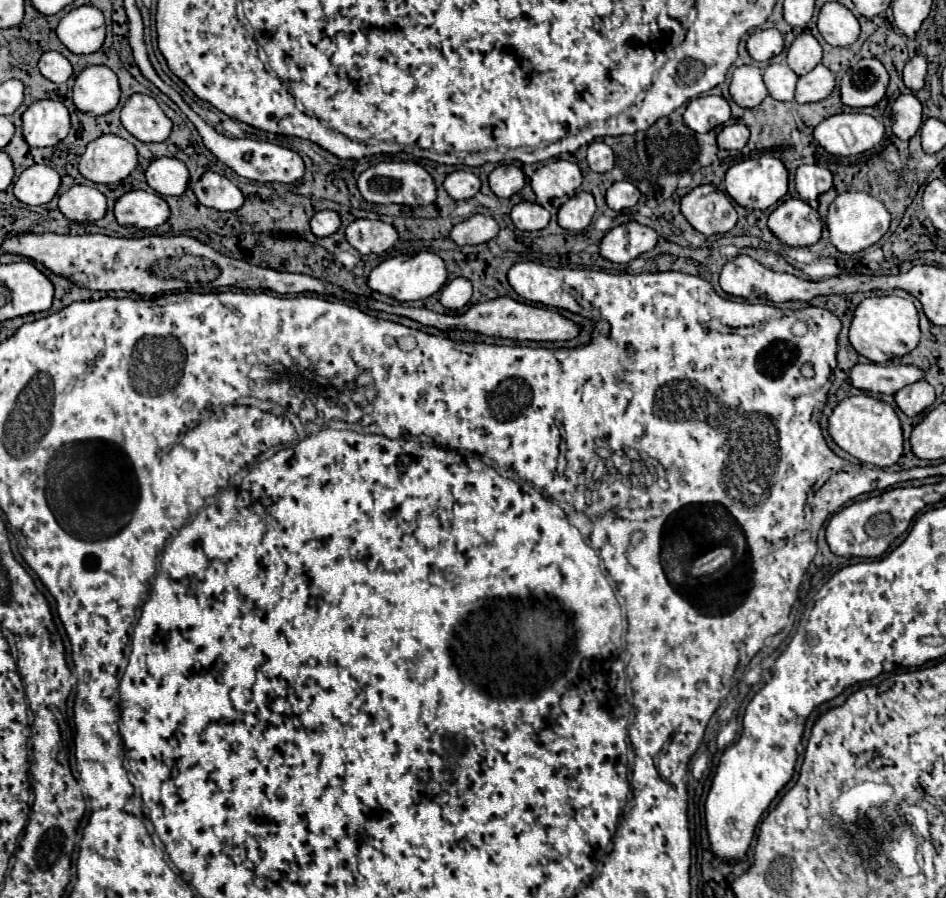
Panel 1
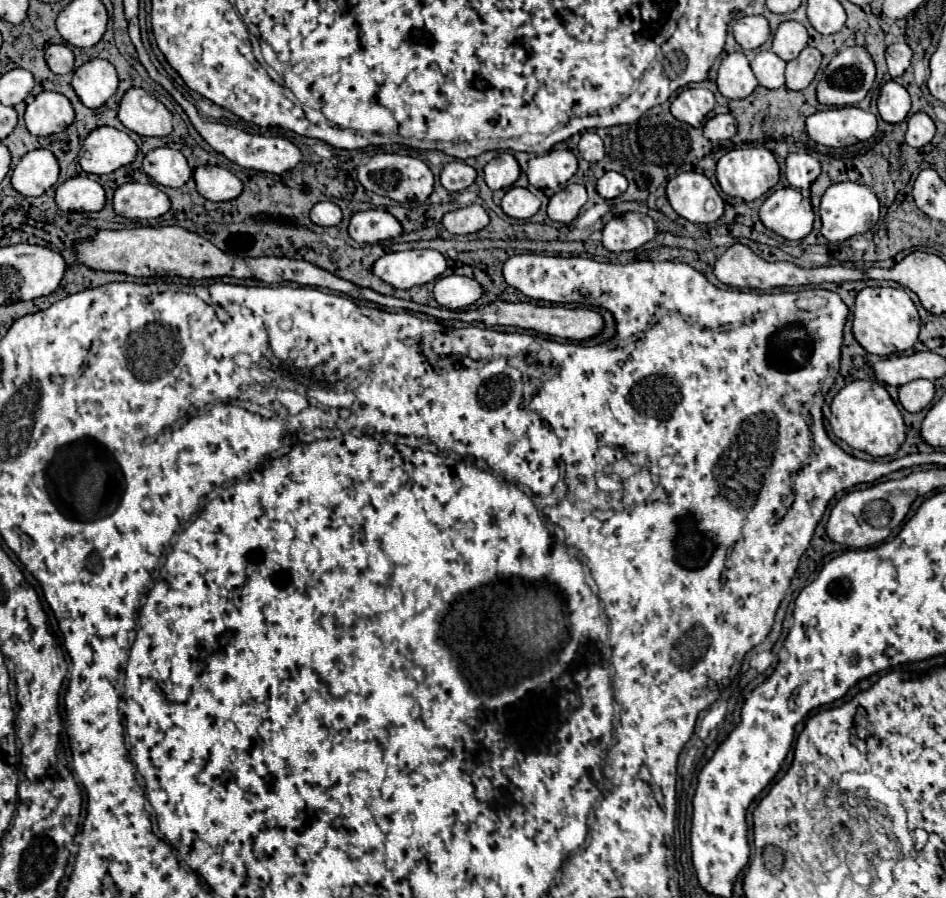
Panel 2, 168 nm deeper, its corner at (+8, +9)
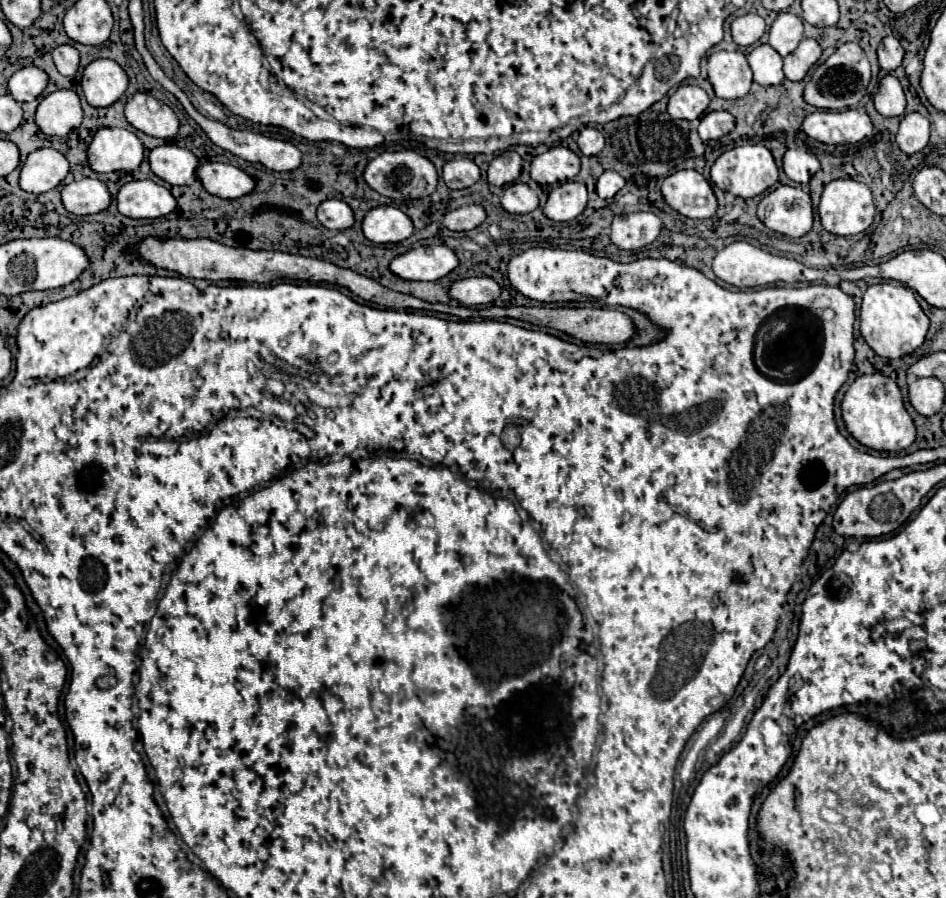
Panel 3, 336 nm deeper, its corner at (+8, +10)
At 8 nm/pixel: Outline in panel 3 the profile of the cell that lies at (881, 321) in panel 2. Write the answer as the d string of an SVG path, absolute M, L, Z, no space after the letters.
M874 284L870 286L864 296L862 296L862 306L860 306L860 334L866 340L866 344L882 358L902 358L904 354L912 354L926 338L928 332L928 316L922 312L920 304L914 298L914 290L902 284Z

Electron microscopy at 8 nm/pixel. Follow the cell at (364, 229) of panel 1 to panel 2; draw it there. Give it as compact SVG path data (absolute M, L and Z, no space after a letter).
M370 209L354 213L348 231L356 243L376 243L398 237L402 233L402 225L386 209Z

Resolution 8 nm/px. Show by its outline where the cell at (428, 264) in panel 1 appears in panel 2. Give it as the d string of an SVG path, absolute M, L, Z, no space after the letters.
M434 249L388 253L374 263L374 275L396 289L410 289L440 277L448 269L446 257Z

